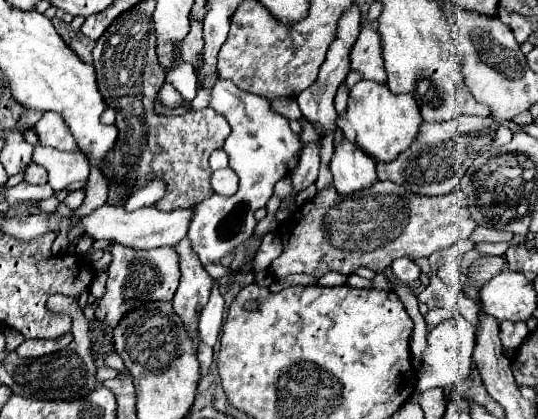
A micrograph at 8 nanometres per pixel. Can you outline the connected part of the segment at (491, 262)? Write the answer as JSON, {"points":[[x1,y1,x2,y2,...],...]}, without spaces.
{"points":[[487,256,487,258,481,258,473,268,471,268,471,284,475,286,475,288,469,288,469,286,465,286,465,290,467,290,467,294,471,296,471,298,477,298,477,290,479,290,479,286,481,284,485,284,489,278,493,278,497,272,501,272,503,270,503,266,505,266,506,259,503,256]]}

